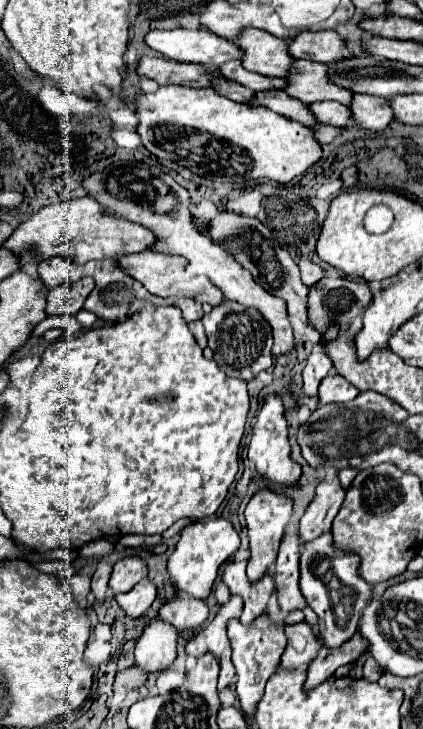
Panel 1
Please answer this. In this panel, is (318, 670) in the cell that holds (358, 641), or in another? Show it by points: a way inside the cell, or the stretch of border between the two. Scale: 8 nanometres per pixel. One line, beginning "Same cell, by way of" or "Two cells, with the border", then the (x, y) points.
Same cell, by way of (341, 657)

